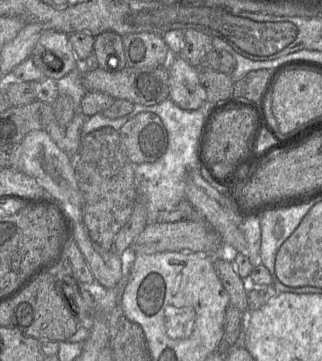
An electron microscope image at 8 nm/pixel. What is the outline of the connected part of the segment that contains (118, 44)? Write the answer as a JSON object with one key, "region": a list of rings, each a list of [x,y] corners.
{"region":[[[107,31],[95,36],[93,54],[103,70],[114,72],[127,66],[122,36],[118,33]]]}

